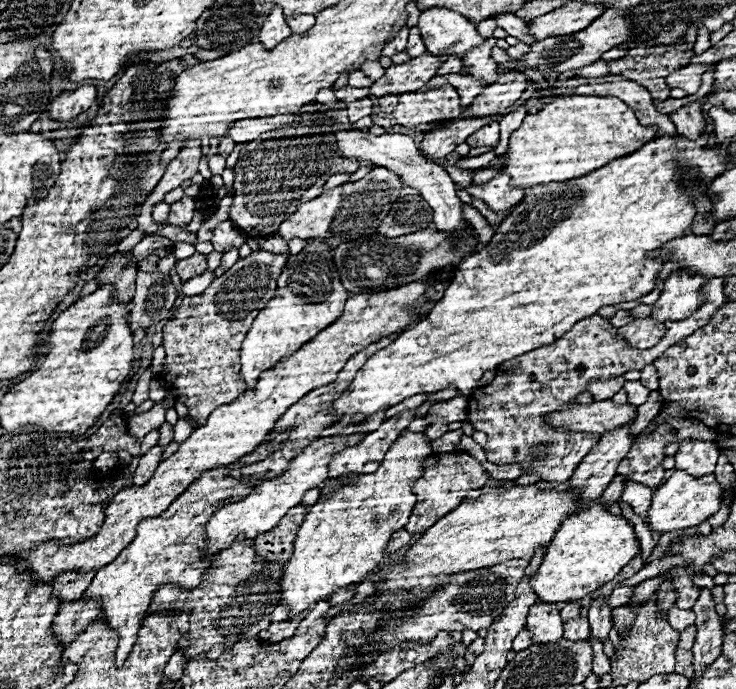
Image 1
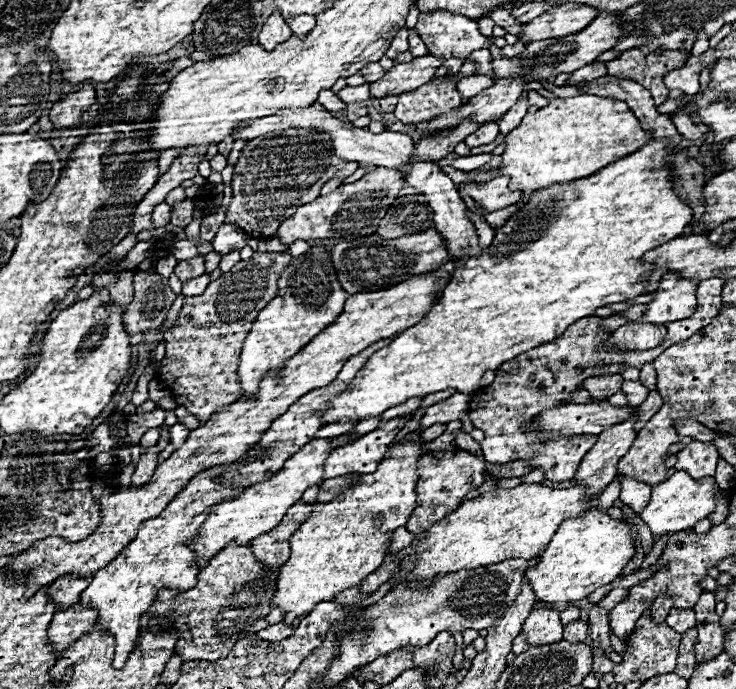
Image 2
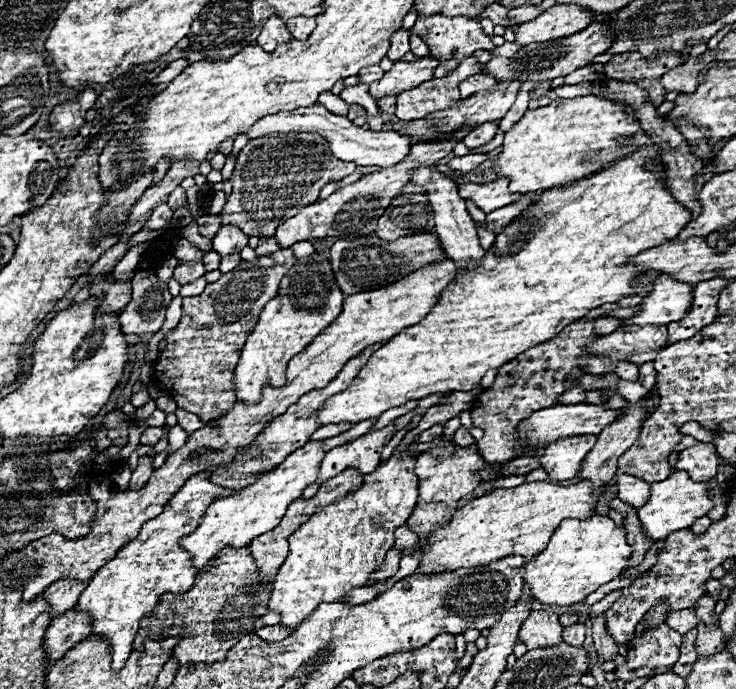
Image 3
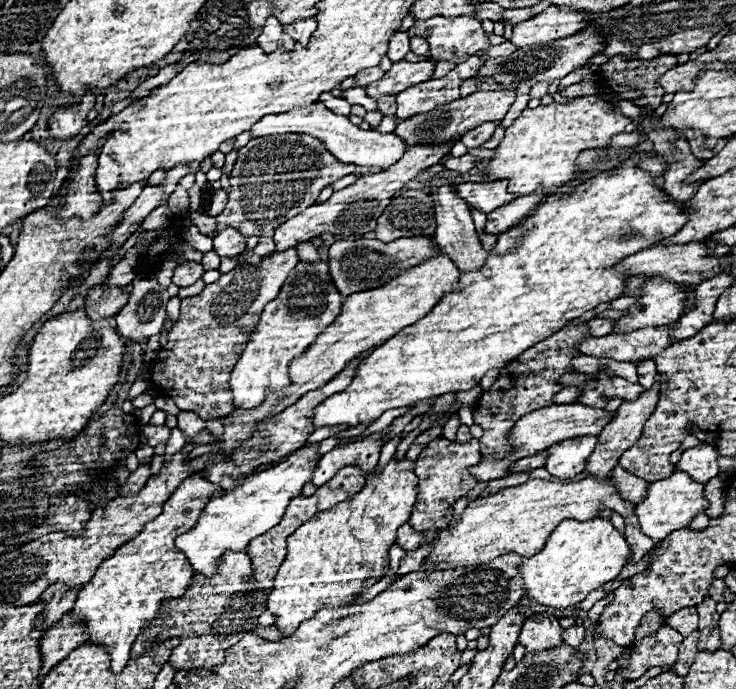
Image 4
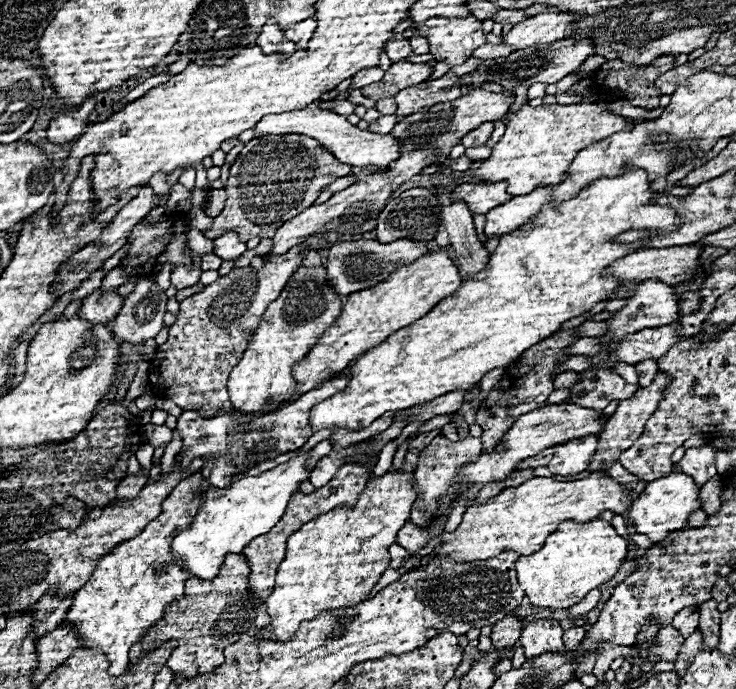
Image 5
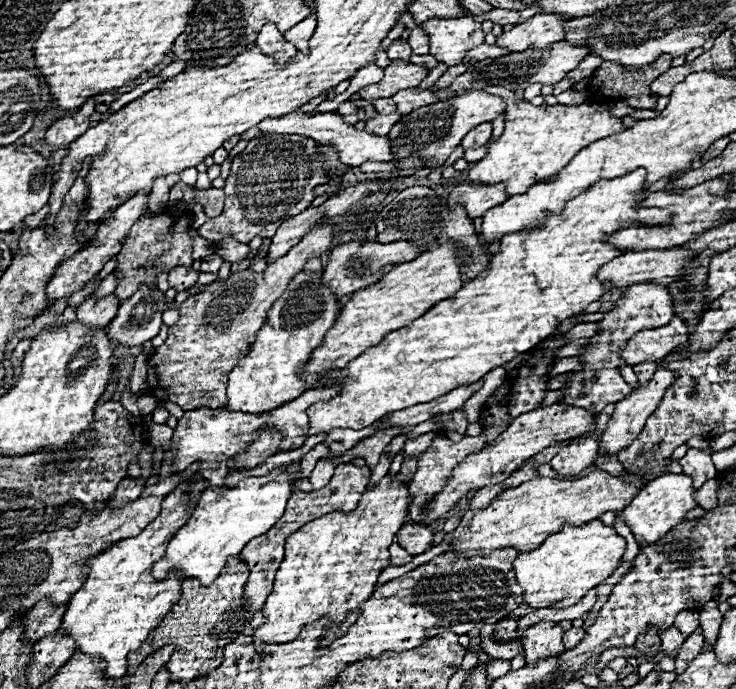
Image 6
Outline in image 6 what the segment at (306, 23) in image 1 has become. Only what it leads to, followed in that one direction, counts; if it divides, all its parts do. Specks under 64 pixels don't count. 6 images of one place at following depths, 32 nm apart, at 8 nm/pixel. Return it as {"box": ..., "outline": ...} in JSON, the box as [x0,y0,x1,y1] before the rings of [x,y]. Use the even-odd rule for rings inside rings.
{"box":[284,14,316,52],"outline":[[[310,14],[306,20],[298,22],[294,28],[284,32],[284,38],[288,42],[292,42],[300,52],[306,52],[308,50],[308,40],[312,38],[314,30],[316,30],[316,14]]]}

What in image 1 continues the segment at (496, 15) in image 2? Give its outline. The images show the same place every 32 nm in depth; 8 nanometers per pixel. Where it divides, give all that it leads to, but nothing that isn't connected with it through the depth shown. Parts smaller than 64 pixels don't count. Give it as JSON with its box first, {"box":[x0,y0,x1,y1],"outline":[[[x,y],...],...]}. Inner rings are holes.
{"box":[496,14,530,44],"outline":[[[500,14],[496,18],[498,26],[504,28],[510,36],[516,36],[520,42],[528,42],[530,44],[530,36],[526,36],[526,22],[522,18],[516,18],[514,14]]]}

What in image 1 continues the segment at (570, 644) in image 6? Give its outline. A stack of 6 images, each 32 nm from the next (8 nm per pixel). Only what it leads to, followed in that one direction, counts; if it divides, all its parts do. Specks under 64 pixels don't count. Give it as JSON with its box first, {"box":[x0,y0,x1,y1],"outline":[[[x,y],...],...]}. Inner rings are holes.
{"box":[564,616,590,640],"outline":[[[576,616],[576,618],[570,618],[568,622],[564,622],[564,638],[570,638],[570,640],[590,638],[588,620],[584,616]]]}

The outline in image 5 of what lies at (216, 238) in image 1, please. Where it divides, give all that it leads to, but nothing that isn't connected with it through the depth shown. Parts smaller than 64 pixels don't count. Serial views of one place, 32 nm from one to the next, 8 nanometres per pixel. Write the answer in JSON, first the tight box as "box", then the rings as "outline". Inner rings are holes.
{"box":[214,232,246,260],"outline":[[[224,232],[222,236],[218,236],[218,240],[214,240],[214,252],[220,258],[236,260],[238,256],[242,256],[246,252],[246,244],[242,240],[238,240],[236,232]]]}

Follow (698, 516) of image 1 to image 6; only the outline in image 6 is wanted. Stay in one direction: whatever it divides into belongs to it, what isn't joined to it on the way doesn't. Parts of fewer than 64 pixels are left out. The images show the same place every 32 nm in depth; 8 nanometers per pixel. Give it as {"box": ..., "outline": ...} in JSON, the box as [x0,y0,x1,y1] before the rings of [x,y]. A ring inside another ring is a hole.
{"box":[618,474,698,544],"outline":[[[664,474],[660,478],[650,480],[640,494],[632,500],[632,504],[618,512],[620,518],[624,518],[624,522],[632,528],[634,536],[642,536],[648,544],[658,542],[662,536],[666,536],[666,532],[670,532],[672,528],[676,528],[678,524],[682,524],[686,520],[686,514],[698,506],[698,502],[694,500],[696,488],[692,486],[690,476],[686,474]]]}

